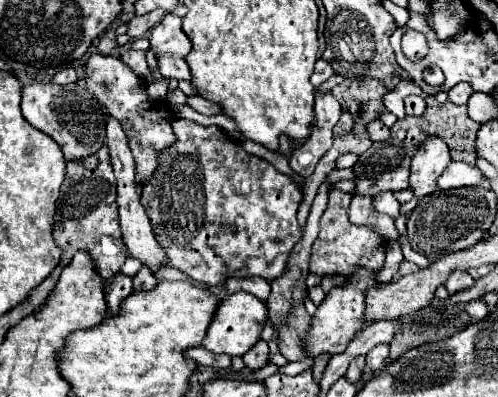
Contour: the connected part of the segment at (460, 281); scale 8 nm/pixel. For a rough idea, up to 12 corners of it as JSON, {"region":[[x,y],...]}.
{"region":[[456,270],[446,280],[448,294],[472,286],[474,278],[466,270]]}

